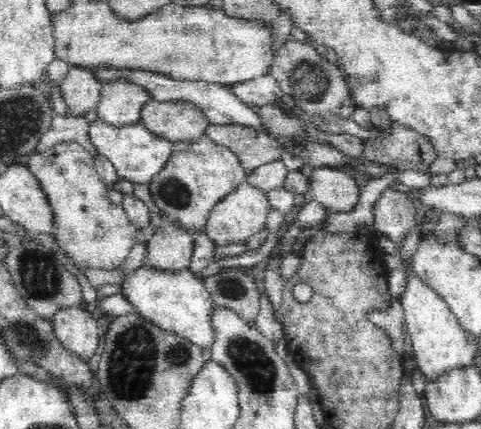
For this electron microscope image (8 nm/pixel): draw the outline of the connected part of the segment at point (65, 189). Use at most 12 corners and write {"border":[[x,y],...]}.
{"border":[[77,140],[29,167],[54,236],[83,267],[117,269],[136,243]]}

